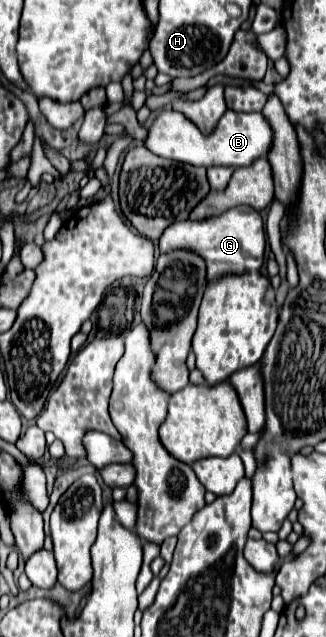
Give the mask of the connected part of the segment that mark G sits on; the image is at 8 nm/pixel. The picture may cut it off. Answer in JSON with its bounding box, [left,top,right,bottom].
[159,206,267,280]

